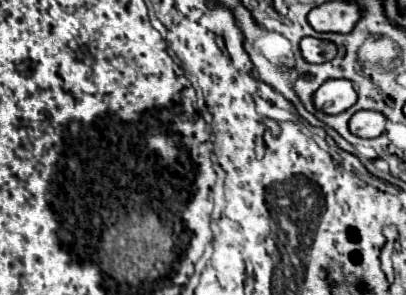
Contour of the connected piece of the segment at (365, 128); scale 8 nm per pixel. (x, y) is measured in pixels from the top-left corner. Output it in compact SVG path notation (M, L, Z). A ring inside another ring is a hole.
M358 111L352 115L348 123L350 133L362 139L372 139L372 137L382 135L384 127L386 127L386 117L378 111Z

